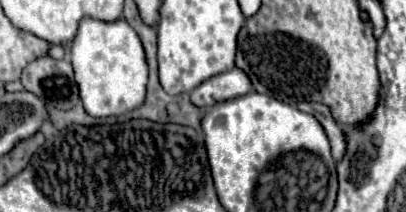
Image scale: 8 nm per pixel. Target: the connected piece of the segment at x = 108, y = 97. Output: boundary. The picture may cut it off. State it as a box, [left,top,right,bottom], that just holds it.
[69,17,147,117]

